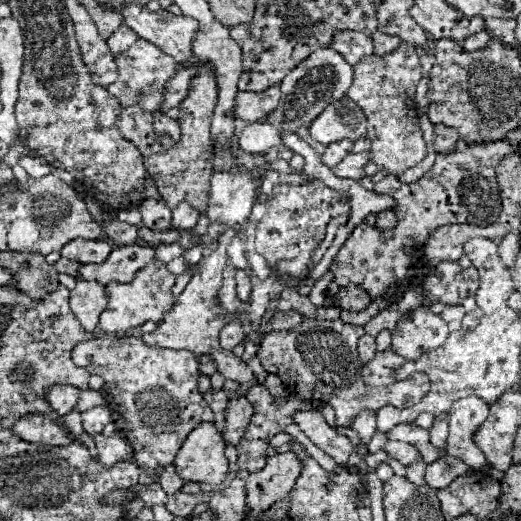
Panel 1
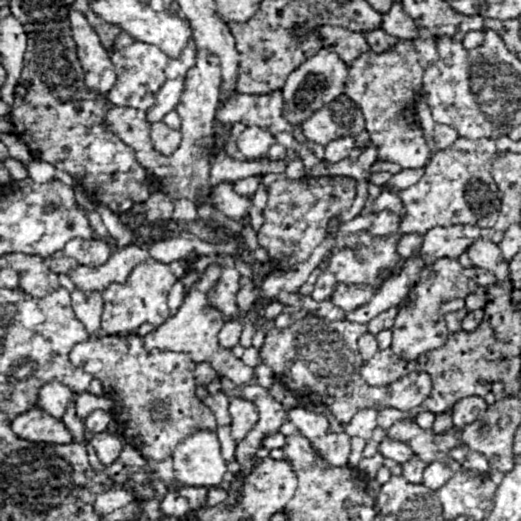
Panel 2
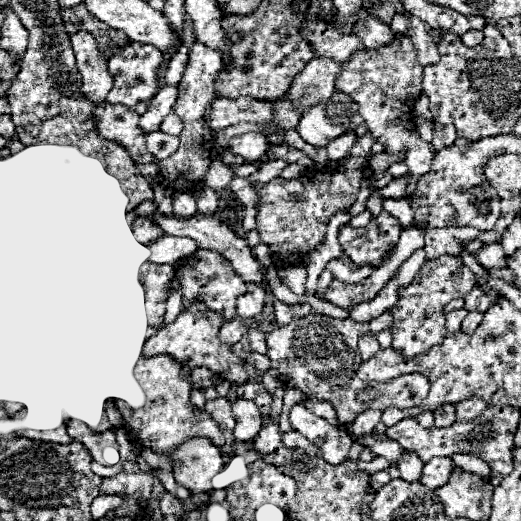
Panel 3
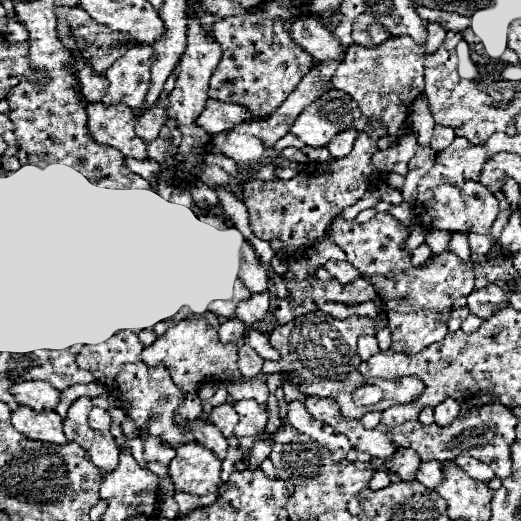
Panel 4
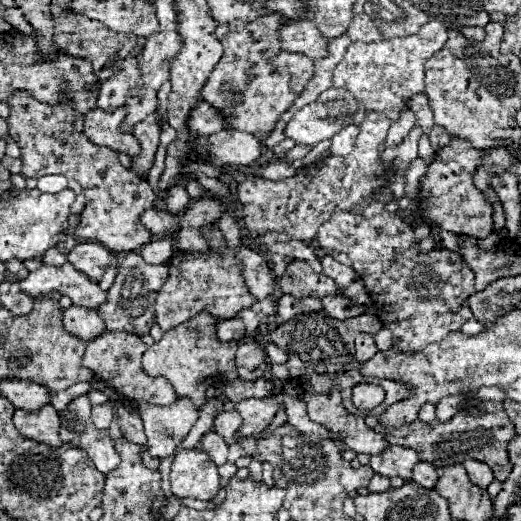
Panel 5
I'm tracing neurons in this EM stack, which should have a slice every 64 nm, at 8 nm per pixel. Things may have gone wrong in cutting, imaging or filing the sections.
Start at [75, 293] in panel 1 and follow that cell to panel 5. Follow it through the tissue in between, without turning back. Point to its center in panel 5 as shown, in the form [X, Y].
[87, 324]

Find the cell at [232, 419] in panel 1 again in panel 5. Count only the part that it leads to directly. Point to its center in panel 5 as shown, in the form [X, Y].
[257, 414]

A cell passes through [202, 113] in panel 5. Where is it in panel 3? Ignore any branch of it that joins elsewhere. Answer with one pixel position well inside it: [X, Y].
[223, 112]

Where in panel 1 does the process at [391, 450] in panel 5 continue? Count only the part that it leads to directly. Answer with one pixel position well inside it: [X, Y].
[415, 473]

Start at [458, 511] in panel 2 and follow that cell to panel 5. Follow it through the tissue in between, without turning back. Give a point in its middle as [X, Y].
[469, 502]

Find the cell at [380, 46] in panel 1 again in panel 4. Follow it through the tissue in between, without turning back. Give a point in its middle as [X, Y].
[367, 33]

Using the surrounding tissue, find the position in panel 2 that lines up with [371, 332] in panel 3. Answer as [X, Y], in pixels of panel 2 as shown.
[371, 332]

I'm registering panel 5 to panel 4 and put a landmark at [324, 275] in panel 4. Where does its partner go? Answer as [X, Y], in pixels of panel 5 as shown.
[324, 275]

